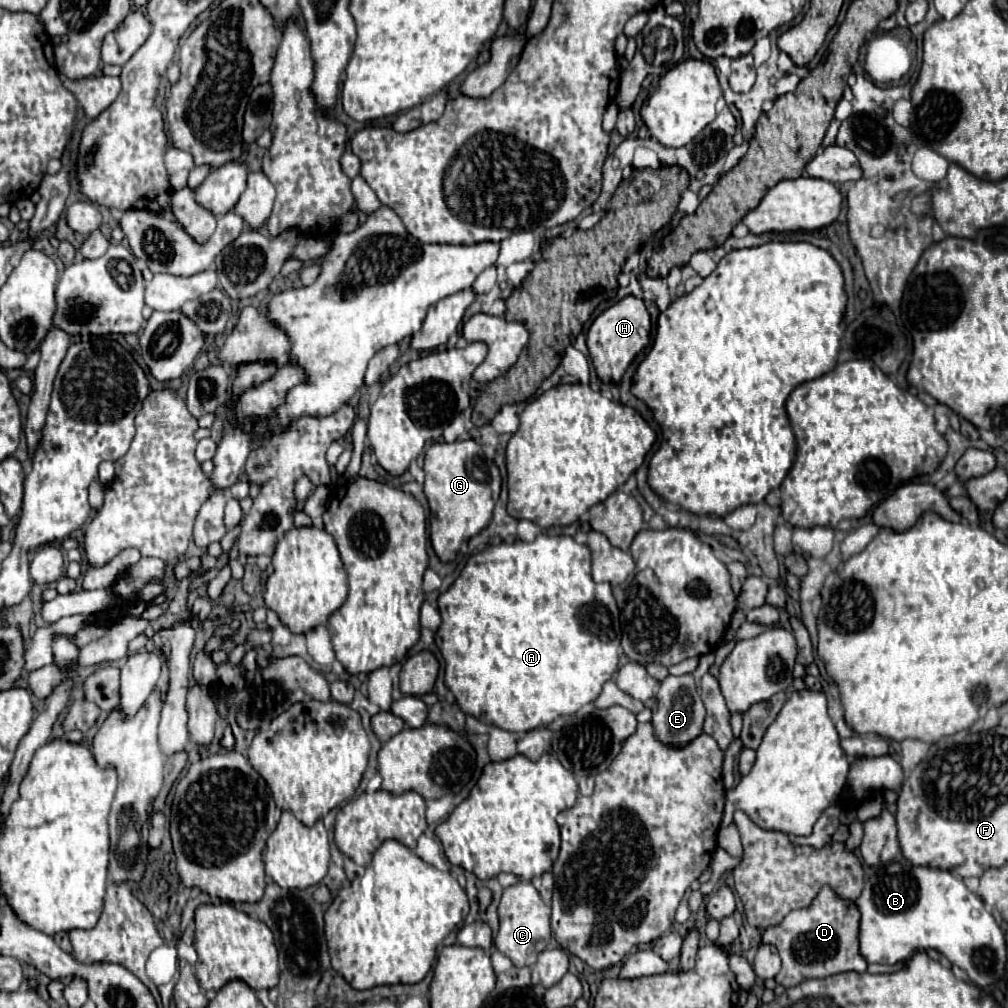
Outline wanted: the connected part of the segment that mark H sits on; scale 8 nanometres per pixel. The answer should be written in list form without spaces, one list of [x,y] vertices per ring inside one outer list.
[[[625,297],[613,307],[605,309],[589,327],[587,333],[587,347],[593,361],[593,367],[603,383],[619,383],[629,363],[649,345],[649,311],[645,309],[643,301],[637,297]]]

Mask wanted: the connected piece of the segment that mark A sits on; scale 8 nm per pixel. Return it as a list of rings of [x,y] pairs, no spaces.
[[[537,535],[535,541],[515,541],[515,543],[501,543],[501,545],[489,545],[485,551],[473,555],[461,575],[455,579],[455,583],[439,595],[439,613],[443,617],[441,627],[435,633],[435,643],[441,649],[441,655],[445,659],[445,685],[455,695],[459,707],[467,713],[477,717],[481,723],[513,731],[513,733],[527,733],[537,727],[545,727],[553,719],[561,715],[573,715],[587,703],[593,703],[605,681],[613,677],[613,673],[619,667],[619,647],[621,647],[621,625],[619,625],[619,609],[611,591],[609,583],[595,583],[591,577],[591,551],[587,545],[577,543],[569,535]]]

